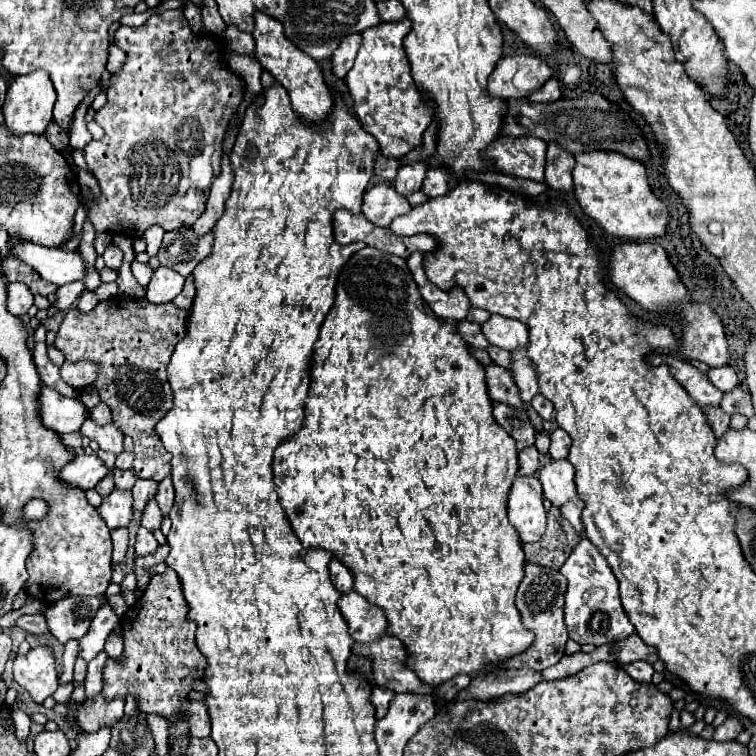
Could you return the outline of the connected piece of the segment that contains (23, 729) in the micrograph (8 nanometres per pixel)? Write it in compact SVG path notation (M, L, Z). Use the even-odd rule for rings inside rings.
M13 707L12 719L15 727L15 734L19 740L26 741L30 734L31 719L30 716L17 707Z

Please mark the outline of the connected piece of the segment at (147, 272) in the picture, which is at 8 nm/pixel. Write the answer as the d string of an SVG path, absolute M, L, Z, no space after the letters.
M133 261L131 263L131 269L133 269L133 275L135 275L135 279L139 281L139 285L147 285L149 283L149 279L151 279L151 275L153 275L153 269L147 265L147 263L139 263L139 261Z

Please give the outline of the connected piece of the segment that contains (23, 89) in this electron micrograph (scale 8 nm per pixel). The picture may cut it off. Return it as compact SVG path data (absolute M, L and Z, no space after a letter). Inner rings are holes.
M33 71L27 75L17 75L13 83L9 85L7 99L3 105L3 115L5 115L5 125L15 133L15 135L25 135L25 133L45 133L47 125L53 121L53 105L55 105L55 89L51 83L51 77L45 71Z

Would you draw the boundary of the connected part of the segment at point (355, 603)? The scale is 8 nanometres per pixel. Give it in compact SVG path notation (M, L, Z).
M355 591L343 593L337 601L337 607L349 625L349 635L356 642L367 643L379 639L387 633L387 619L385 613L371 605L365 597Z

